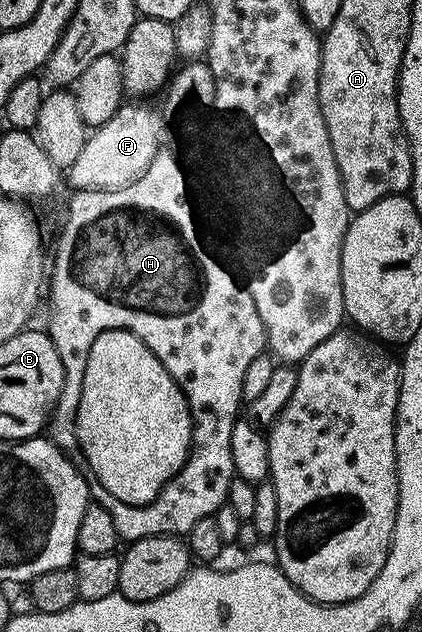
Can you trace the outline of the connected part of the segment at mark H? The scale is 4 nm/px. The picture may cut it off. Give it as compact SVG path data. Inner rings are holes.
M160 149L149 162L149 167L145 169L144 173L123 188L76 190L71 195L73 196L72 199L67 203L67 216L63 219L63 228L59 231L59 241L55 245L55 260L51 263L51 312L47 315L45 330L47 336L53 341L53 345L57 345L57 357L61 357L61 369L63 370L63 389L53 416L54 422L56 424L59 422L61 426L69 426L69 428L76 422L89 351L93 346L93 341L96 341L98 335L105 333L106 330L127 330L139 337L159 358L161 365L168 370L169 376L183 390L187 396L188 407L194 416L194 442L191 445L191 451L188 453L188 459L185 461L184 467L165 484L151 503L134 507L119 501L115 496L111 496L96 481L90 484L90 498L105 509L109 509L109 517L113 517L113 526L116 527L120 540L126 541L128 544L133 544L145 537L157 537L158 535L186 537L197 521L201 518L214 516L215 512L220 511L226 504L230 482L237 478L233 465L233 429L240 418L239 407L241 408L243 403L241 381L245 381L245 369L249 369L253 357L264 354L267 347L267 334L261 325L261 317L257 317L257 307L253 305L253 297L240 280L239 283L235 280L235 271L231 268L230 261L227 260L227 251L219 244L218 237L211 232L211 219L207 216L206 209L195 200L195 195L191 192L191 183L187 180L186 173L183 172L184 164L180 162L177 155L176 159L173 152Z

